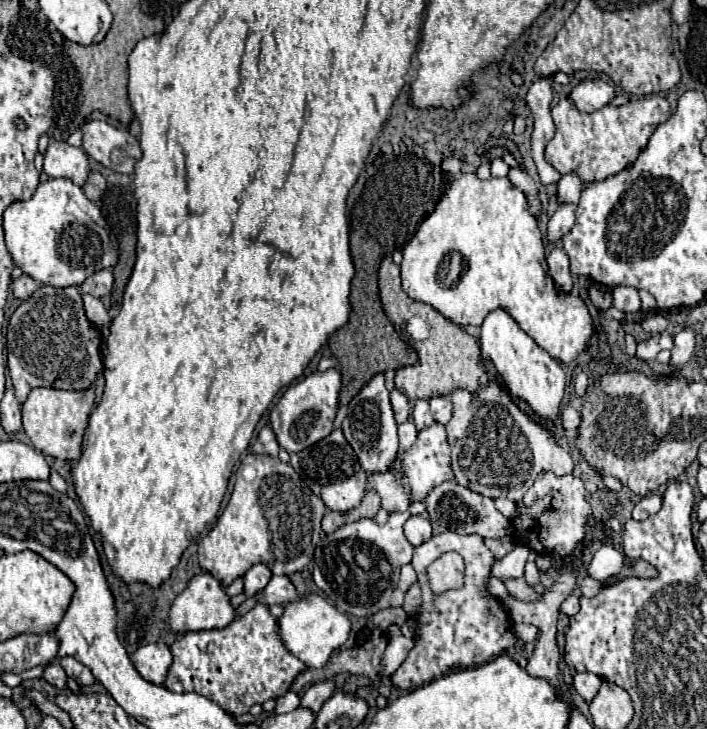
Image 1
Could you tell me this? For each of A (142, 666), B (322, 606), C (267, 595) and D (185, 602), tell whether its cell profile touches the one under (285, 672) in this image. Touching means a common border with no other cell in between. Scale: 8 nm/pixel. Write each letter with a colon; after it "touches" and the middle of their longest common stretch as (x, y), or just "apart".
A: touches (170, 665)
B: touches (286, 647)
C: touches (253, 607)
D: touches (207, 629)

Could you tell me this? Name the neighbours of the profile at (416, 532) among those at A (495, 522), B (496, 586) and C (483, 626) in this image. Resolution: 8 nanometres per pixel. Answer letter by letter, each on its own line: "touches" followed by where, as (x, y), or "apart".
A: touches (430, 521)
B: apart
C: touches (425, 541)

